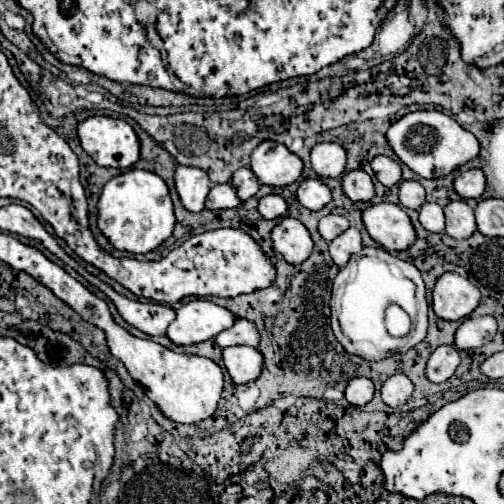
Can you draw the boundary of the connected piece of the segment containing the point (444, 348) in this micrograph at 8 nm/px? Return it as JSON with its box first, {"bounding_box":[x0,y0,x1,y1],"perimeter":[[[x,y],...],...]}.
{"bounding_box":[426,345,460,383],"perimeter":[[[440,345],[428,359],[426,365],[426,377],[432,383],[444,383],[446,379],[450,379],[456,371],[460,363],[460,355],[458,349],[452,345]]]}

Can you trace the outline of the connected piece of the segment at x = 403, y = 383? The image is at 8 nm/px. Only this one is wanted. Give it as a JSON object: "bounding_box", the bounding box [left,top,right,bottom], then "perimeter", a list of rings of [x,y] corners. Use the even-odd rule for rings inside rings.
{"bounding_box":[380,373,414,407],"perimeter":[[[402,373],[388,377],[388,379],[382,383],[382,389],[380,389],[382,401],[384,401],[386,405],[390,405],[390,407],[404,405],[404,403],[410,399],[412,391],[414,391],[412,381],[410,381],[406,375],[402,375]]]}

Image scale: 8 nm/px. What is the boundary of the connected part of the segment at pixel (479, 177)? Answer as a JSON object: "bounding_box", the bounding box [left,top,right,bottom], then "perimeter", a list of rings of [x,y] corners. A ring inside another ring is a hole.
{"bounding_box":[454,169,486,199],"perimeter":[[[468,169],[454,179],[454,191],[462,199],[466,197],[480,199],[480,195],[484,193],[484,187],[486,187],[486,179],[484,179],[482,169]]]}

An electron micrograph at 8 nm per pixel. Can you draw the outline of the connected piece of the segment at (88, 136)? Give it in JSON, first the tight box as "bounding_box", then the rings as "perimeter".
{"bounding_box":[76,117,140,169],"perimeter":[[[88,117],[76,127],[82,149],[102,167],[128,169],[140,157],[134,129],[112,117]]]}

